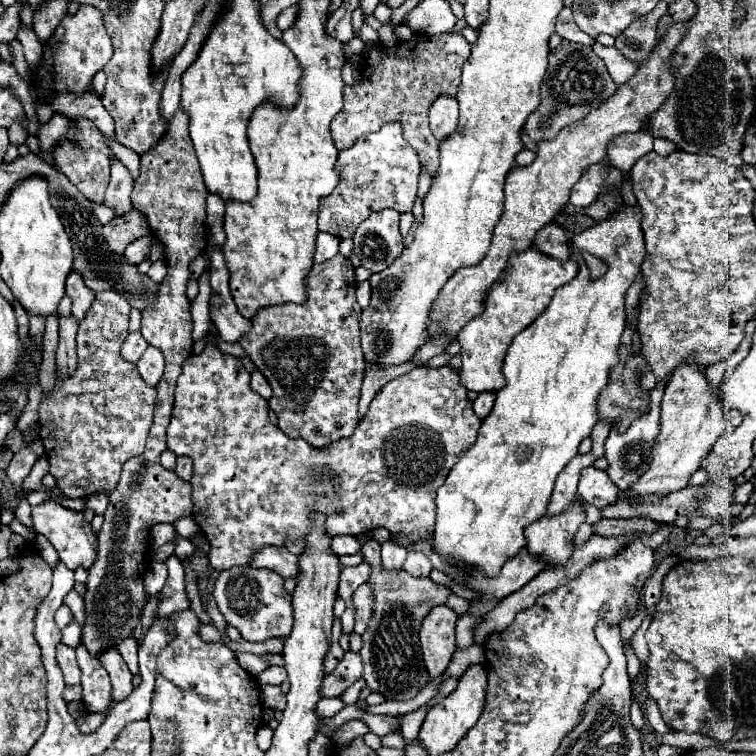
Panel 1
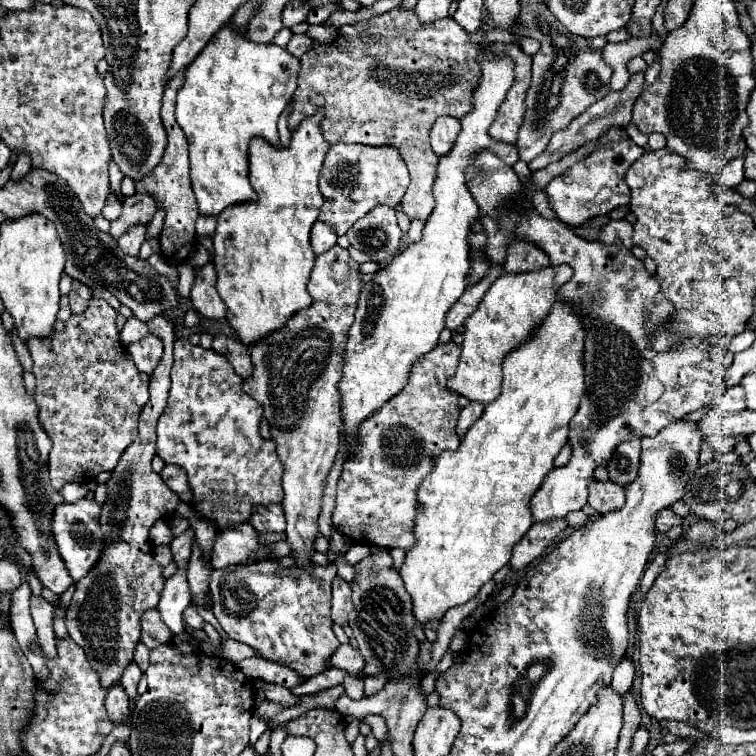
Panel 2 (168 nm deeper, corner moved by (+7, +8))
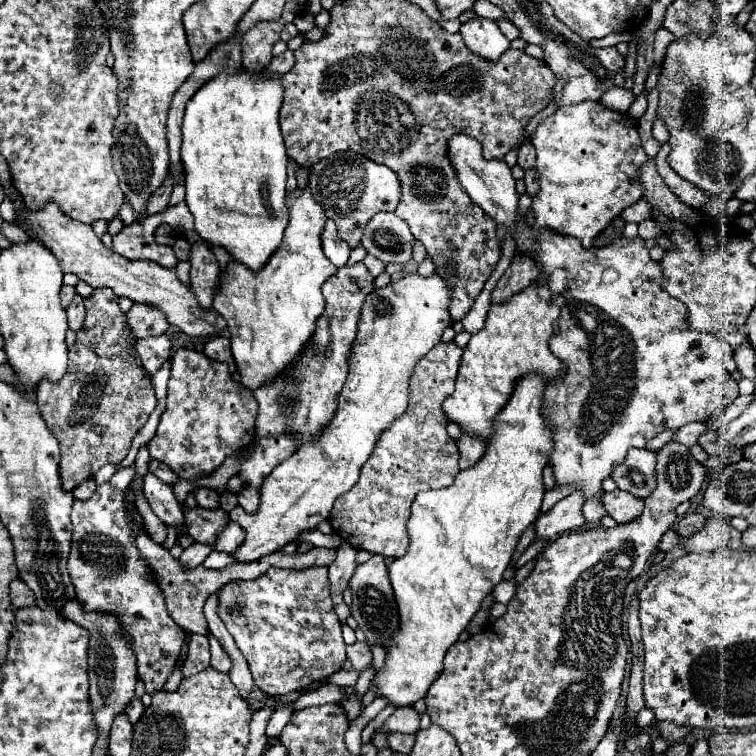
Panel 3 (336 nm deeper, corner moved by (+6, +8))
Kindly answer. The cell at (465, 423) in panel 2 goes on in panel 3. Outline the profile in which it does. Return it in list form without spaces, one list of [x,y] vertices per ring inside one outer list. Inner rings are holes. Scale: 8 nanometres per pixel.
[[[461,432],[459,440],[457,440],[457,446],[459,446],[459,466],[461,468],[467,468],[467,466],[473,466],[485,452],[485,442],[481,438],[473,438],[469,436],[467,432]]]

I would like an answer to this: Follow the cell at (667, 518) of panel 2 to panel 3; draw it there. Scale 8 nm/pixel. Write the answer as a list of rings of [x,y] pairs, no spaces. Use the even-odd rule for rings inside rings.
[[[687,512],[687,516],[683,516],[679,520],[679,524],[675,526],[675,532],[679,536],[691,536],[691,534],[699,532],[703,526],[705,526],[705,516],[703,514],[689,514]]]

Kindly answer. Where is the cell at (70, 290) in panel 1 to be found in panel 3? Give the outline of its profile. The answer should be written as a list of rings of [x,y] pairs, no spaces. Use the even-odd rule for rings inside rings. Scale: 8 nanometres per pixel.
[[[75,294],[73,302],[69,304],[67,316],[69,316],[69,328],[77,332],[83,326],[83,320],[85,320],[85,306],[83,306],[83,298],[79,294]]]

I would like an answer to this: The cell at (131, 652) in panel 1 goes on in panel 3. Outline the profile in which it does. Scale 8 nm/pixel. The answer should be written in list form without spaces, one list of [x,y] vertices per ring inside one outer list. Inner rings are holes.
[[[133,698],[133,700],[129,702],[129,708],[125,708],[125,714],[127,714],[127,716],[129,716],[129,720],[135,724],[135,722],[141,718],[143,710],[145,710],[143,702],[141,702],[139,698]]]

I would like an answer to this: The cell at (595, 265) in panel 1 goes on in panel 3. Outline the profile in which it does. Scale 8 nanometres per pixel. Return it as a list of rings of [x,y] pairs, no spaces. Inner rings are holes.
[[[453,134],[447,140],[447,158],[451,160],[457,180],[473,204],[491,216],[497,226],[511,230],[515,248],[531,256],[541,266],[547,286],[555,296],[565,296],[555,336],[551,338],[551,352],[565,364],[565,372],[547,384],[543,398],[549,422],[557,428],[555,450],[551,454],[555,486],[573,486],[573,490],[583,492],[585,500],[591,500],[603,492],[601,482],[611,476],[615,464],[625,460],[629,448],[645,448],[647,440],[667,428],[703,422],[739,396],[737,382],[723,364],[719,338],[687,326],[687,308],[661,290],[663,274],[659,262],[649,258],[643,238],[617,238],[617,242],[603,246],[600,253],[599,248],[583,248],[577,238],[559,232],[555,234],[549,228],[543,228],[537,236],[533,236],[533,226],[529,226],[525,216],[519,214],[515,178],[511,176],[511,168],[505,160],[487,160],[483,156],[481,142],[467,134]]]

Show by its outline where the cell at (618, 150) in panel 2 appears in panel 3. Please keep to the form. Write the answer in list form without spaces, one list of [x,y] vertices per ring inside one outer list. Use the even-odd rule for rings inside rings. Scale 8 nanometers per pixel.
[[[585,100],[581,104],[563,106],[553,116],[545,118],[531,142],[537,150],[537,170],[539,170],[539,194],[533,196],[533,212],[537,228],[551,228],[559,234],[569,234],[581,240],[585,248],[593,246],[593,238],[627,206],[641,200],[643,188],[637,178],[639,166],[647,160],[647,154],[641,146],[641,138],[637,134],[637,122],[621,112],[605,108],[601,102]]]

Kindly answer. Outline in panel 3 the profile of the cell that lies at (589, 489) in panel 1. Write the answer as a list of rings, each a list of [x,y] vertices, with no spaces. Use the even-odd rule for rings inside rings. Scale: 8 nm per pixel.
[[[613,490],[613,492],[603,492],[601,504],[607,510],[607,514],[617,520],[617,524],[631,522],[635,516],[641,514],[643,502],[633,498],[633,494],[623,492],[623,490]]]

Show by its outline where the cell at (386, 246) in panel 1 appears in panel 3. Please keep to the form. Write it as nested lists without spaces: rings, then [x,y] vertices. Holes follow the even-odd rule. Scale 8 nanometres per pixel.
[[[393,212],[375,214],[365,226],[361,244],[369,254],[377,256],[383,262],[399,262],[405,264],[411,260],[413,252],[413,234],[409,226],[397,218]]]

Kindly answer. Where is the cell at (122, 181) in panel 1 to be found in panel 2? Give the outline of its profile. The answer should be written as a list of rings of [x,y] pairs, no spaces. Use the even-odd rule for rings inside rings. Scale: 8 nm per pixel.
[[[110,196],[110,198],[108,198],[108,204],[104,206],[102,216],[104,216],[108,222],[112,222],[112,220],[116,220],[116,218],[120,216],[120,212],[122,212],[120,202],[116,202],[116,196]]]

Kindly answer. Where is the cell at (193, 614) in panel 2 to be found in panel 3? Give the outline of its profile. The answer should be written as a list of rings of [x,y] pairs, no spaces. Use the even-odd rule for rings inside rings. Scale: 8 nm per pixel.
[[[211,632],[207,634],[207,638],[209,638],[209,644],[211,644],[211,666],[213,666],[215,670],[229,672],[229,670],[231,670],[231,666],[233,666],[233,662],[231,662],[231,658],[229,658],[229,654],[221,648],[219,640],[217,640]]]

